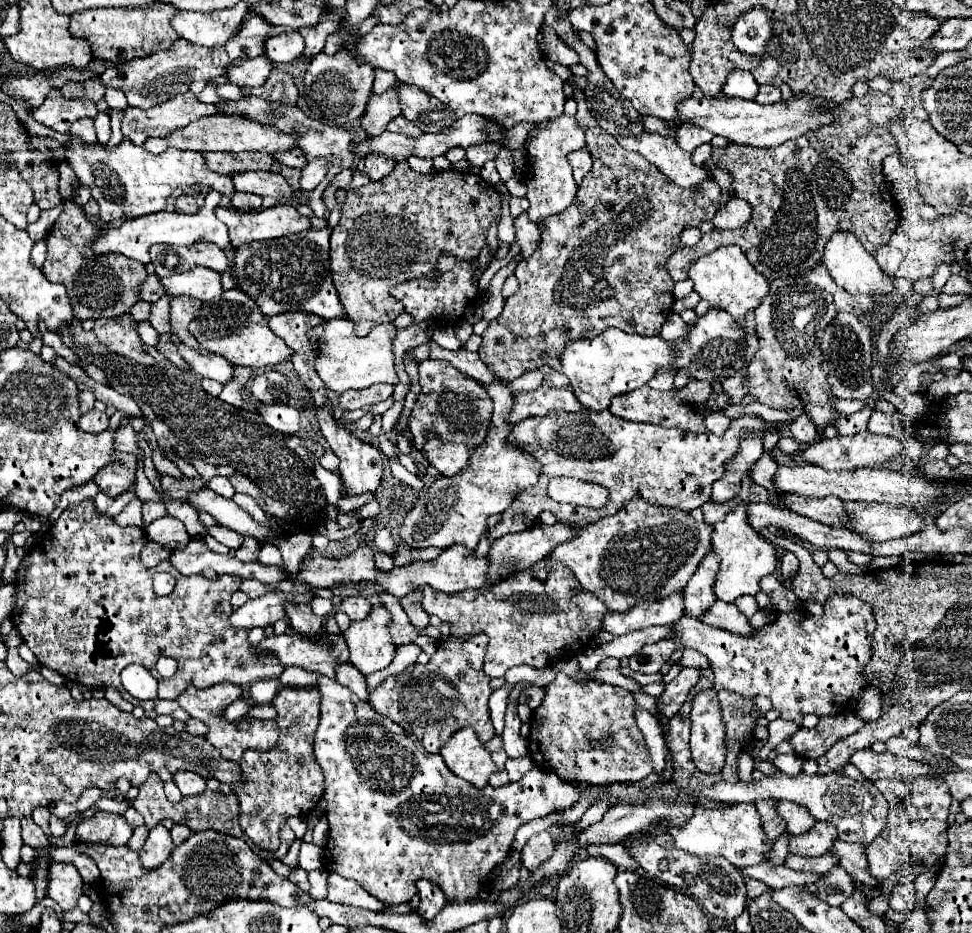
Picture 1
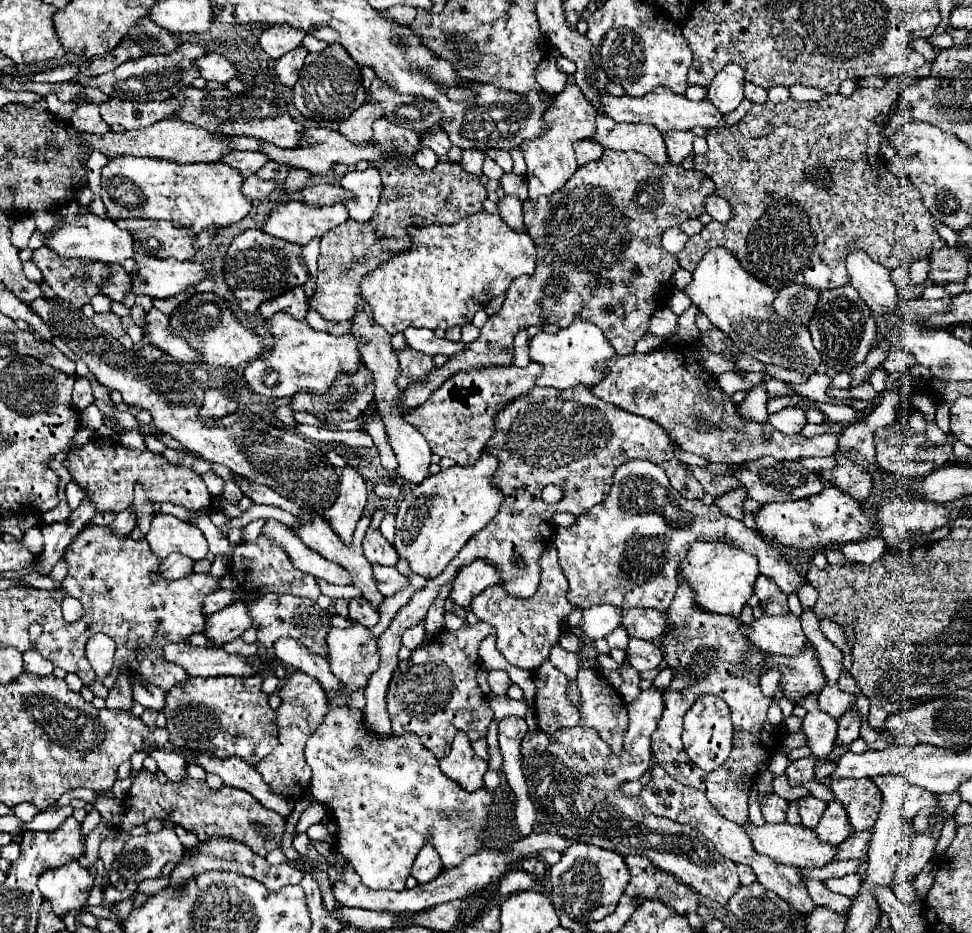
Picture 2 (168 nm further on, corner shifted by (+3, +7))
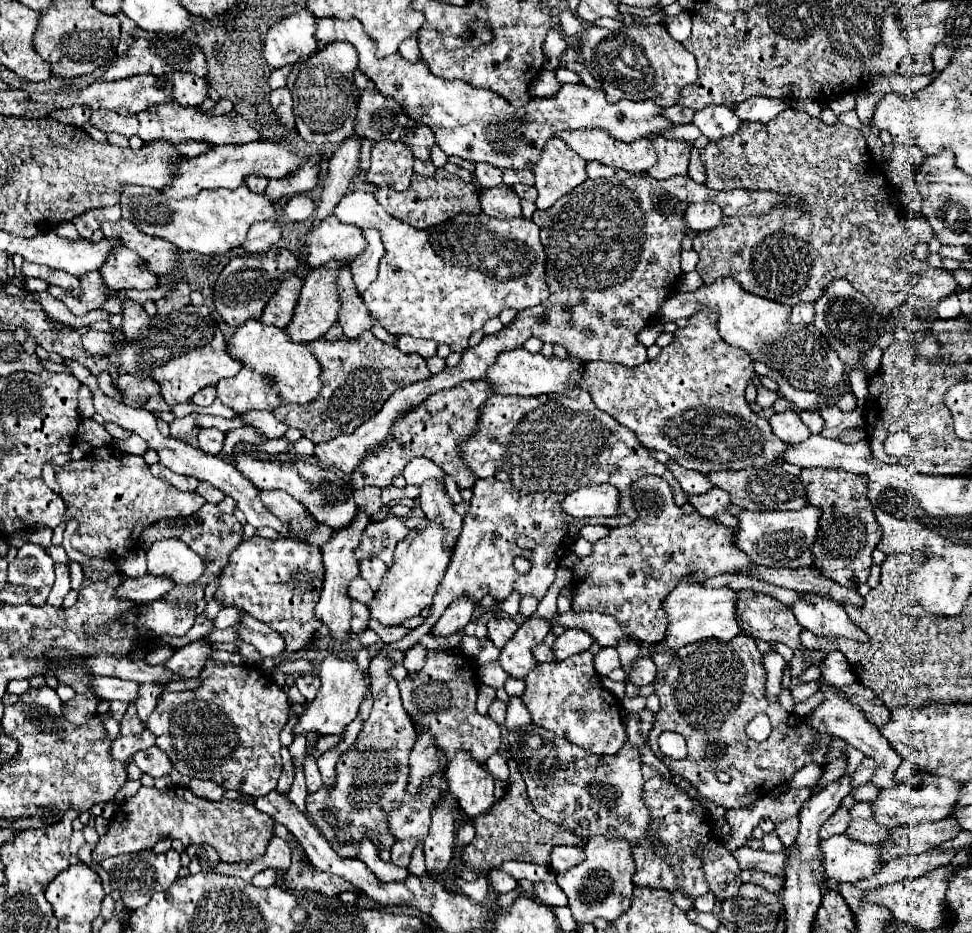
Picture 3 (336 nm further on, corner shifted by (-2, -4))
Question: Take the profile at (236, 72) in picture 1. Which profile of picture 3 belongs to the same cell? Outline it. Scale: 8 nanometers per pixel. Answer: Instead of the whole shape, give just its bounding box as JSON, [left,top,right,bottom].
[159,71,207,107]

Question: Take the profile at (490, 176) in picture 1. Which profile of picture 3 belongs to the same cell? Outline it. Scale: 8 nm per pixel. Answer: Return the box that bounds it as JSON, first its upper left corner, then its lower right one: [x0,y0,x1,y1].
[475,163,501,187]

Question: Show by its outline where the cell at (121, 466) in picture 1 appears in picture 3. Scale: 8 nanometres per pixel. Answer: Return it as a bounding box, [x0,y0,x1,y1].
[53,447,205,559]

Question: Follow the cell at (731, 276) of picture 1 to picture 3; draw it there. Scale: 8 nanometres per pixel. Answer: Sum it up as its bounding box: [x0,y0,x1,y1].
[659,277,843,391]

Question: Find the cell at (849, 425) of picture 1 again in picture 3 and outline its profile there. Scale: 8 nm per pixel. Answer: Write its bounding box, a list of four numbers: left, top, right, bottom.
[801,411,823,433]

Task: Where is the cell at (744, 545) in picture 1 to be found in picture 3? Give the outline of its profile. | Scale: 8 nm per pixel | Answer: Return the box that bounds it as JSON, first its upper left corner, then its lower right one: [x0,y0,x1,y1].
[655,579,741,649]

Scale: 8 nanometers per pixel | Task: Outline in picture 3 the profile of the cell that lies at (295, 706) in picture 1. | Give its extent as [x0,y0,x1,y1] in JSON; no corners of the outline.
[295,673,319,701]

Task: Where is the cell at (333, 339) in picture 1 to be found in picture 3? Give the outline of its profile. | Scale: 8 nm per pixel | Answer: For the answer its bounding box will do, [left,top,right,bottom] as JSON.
[217,321,321,415]

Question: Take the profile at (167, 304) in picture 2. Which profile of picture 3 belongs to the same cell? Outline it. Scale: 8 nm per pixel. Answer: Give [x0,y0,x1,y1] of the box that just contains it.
[155,281,191,315]

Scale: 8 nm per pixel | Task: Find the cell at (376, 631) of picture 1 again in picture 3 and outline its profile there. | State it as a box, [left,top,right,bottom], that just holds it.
[293,655,367,735]

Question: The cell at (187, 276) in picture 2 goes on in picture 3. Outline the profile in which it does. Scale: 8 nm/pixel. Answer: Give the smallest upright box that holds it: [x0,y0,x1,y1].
[101,247,157,289]

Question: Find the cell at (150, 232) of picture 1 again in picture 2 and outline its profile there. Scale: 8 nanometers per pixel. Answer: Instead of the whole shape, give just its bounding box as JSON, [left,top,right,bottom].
[44,200,134,264]

